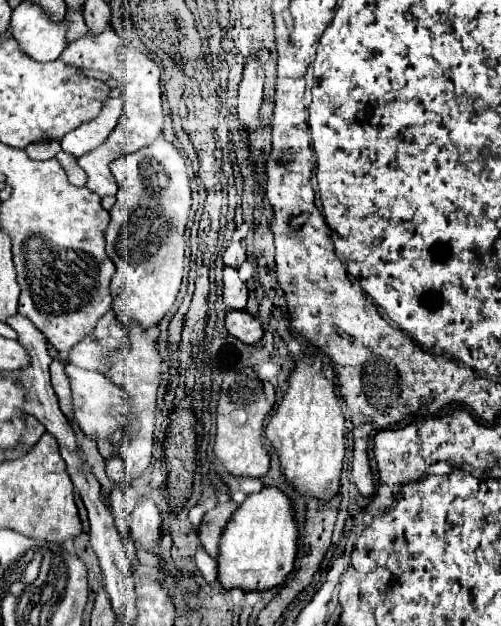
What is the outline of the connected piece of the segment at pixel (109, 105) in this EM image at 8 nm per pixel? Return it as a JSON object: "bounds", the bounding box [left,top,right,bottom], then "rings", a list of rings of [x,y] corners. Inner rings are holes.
{"bounds":[60,98,122,158],"rings":[[[108,98],[108,102],[104,102],[104,106],[96,118],[80,124],[78,128],[68,132],[60,140],[62,150],[74,158],[80,158],[82,154],[100,146],[106,140],[106,136],[112,132],[112,128],[116,126],[120,108],[122,108],[120,98]]]}

